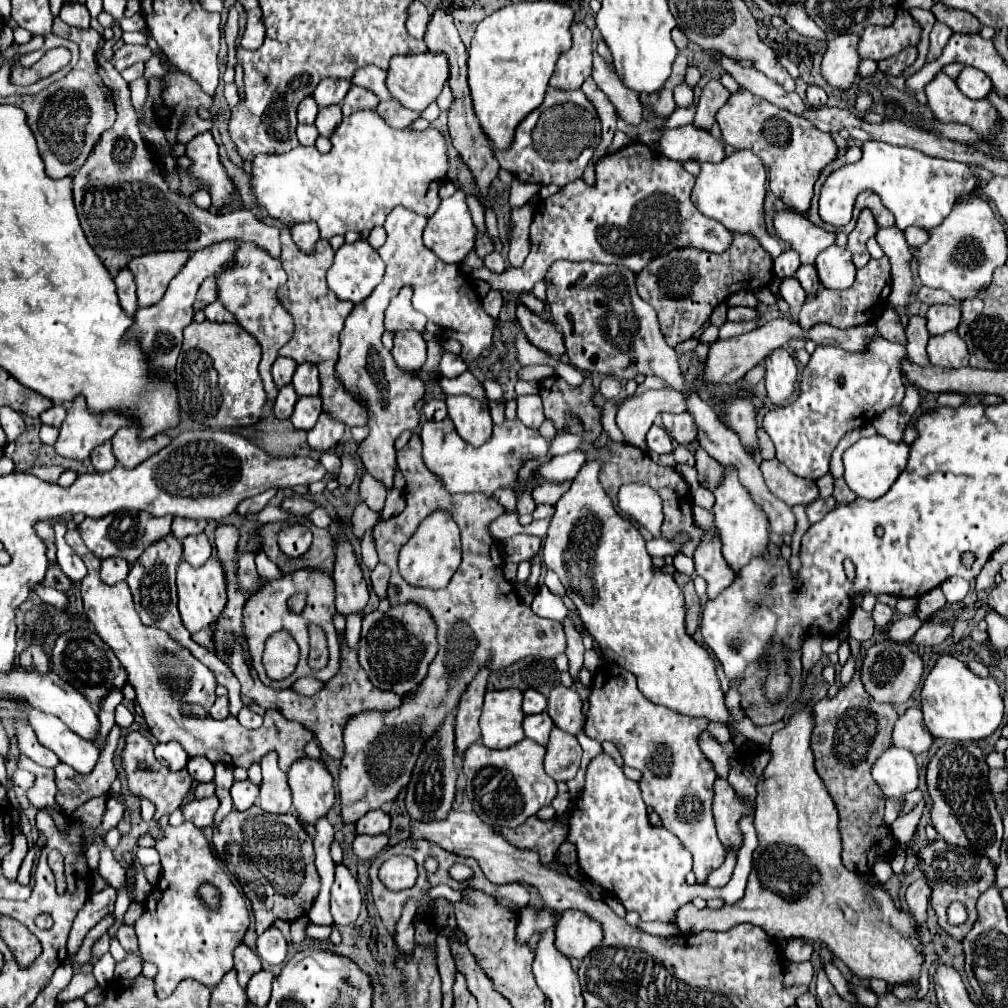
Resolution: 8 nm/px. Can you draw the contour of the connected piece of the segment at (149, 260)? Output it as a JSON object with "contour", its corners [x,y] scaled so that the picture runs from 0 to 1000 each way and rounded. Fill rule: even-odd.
{"contour":[[[151,249],[133,255],[127,265],[135,275],[137,303],[147,305],[157,301],[163,295],[167,281],[177,273],[187,255],[187,249]]]}

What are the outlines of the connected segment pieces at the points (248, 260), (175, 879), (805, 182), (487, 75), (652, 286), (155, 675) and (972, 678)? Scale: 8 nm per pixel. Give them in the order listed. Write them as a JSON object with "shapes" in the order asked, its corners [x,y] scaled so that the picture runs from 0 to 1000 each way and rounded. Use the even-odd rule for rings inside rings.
{"shapes":[[[[240,241],[236,247],[236,257],[232,257],[230,269],[224,269],[224,273],[216,273],[216,297],[226,305],[228,311],[232,311],[234,318],[254,334],[254,338],[260,344],[260,358],[258,358],[258,374],[262,380],[262,388],[266,394],[266,402],[272,400],[276,392],[276,384],[268,372],[268,364],[276,354],[276,348],[280,342],[288,338],[292,320],[288,311],[272,297],[272,289],[284,281],[284,271],[280,269],[280,263],[276,257],[268,255],[262,247],[258,247],[252,241]]],[[[188,814],[179,820],[167,818],[165,830],[157,834],[155,842],[161,850],[161,872],[145,890],[145,904],[133,916],[141,951],[157,959],[153,969],[155,987],[159,991],[167,989],[181,971],[194,971],[210,981],[230,961],[230,943],[248,918],[244,894],[222,866],[204,828]],[[202,876],[218,882],[216,900],[206,900],[198,894],[196,882]]],[[[740,88],[724,94],[724,98],[712,108],[710,120],[714,124],[716,138],[722,144],[728,144],[730,148],[744,148],[756,156],[764,176],[764,189],[782,205],[800,213],[813,170],[831,152],[825,134],[812,130],[806,122],[800,122],[800,118],[786,114],[784,110],[762,102],[760,98],[754,98]]],[[[516,1],[490,11],[474,25],[464,51],[464,82],[474,120],[490,146],[506,146],[514,122],[532,108],[506,102],[538,102],[552,59],[567,45],[567,21],[569,11],[560,3]]],[[[726,231],[724,251],[702,251],[692,247],[673,247],[665,253],[647,257],[641,267],[631,273],[633,293],[651,307],[657,332],[665,344],[683,338],[690,328],[694,328],[706,307],[734,287],[752,289],[760,285],[768,275],[766,257],[756,247],[752,237],[742,231]]],[[[79,533],[77,541],[69,543],[87,563],[87,568],[79,578],[83,606],[91,616],[95,628],[101,632],[101,636],[105,636],[105,640],[113,646],[113,650],[125,664],[127,676],[135,684],[135,693],[143,705],[145,719],[159,737],[175,735],[183,741],[183,745],[188,751],[200,749],[210,757],[224,757],[242,763],[246,763],[250,757],[258,757],[266,745],[276,747],[276,757],[280,765],[286,765],[292,755],[304,751],[302,741],[306,735],[312,733],[312,727],[304,723],[300,717],[288,715],[274,705],[262,707],[262,719],[254,725],[246,725],[244,721],[240,721],[234,711],[226,711],[222,715],[214,715],[208,709],[185,711],[181,707],[181,695],[200,699],[202,703],[210,701],[214,693],[212,668],[204,664],[204,660],[200,660],[185,642],[173,636],[165,626],[143,620],[139,616],[125,576],[117,580],[101,578],[97,570],[99,555],[95,551],[89,551],[89,547],[85,547],[85,541],[81,539]]],[[[937,650],[917,676],[915,682],[915,707],[921,725],[927,731],[940,735],[970,735],[982,731],[996,709],[992,682],[984,672],[968,672],[954,656]]]]}

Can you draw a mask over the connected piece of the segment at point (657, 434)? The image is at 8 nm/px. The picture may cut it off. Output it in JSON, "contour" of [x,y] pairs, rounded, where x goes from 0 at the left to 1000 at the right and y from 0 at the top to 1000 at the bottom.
{"contour":[[[647,422],[647,426],[643,428],[641,432],[641,441],[645,447],[649,449],[661,449],[661,447],[667,447],[667,438],[665,438],[665,432],[653,424],[653,422]]]}

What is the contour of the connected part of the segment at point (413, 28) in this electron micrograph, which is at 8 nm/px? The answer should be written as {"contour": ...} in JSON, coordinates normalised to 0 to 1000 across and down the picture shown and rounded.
{"contour":[[[411,3],[411,7],[407,7],[407,19],[403,23],[403,29],[407,31],[407,35],[413,39],[421,39],[425,23],[427,23],[427,15],[423,7],[419,3]]]}

